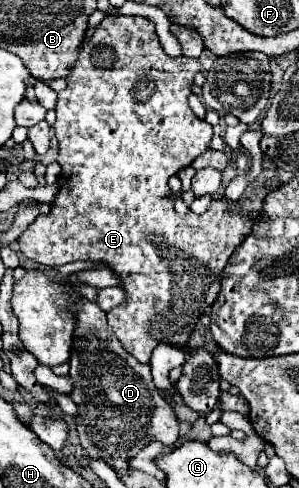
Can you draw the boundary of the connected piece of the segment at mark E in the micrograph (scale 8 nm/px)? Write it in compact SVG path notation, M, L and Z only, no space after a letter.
M105 17L101 21L101 25L95 31L87 33L87 43L81 47L81 57L79 63L75 63L75 67L71 69L71 79L67 79L67 89L63 89L59 93L59 101L57 101L57 121L55 121L55 137L59 141L59 165L61 165L61 175L57 181L57 189L59 193L55 195L53 203L51 203L51 211L49 215L39 215L21 235L19 235L19 245L25 257L45 265L45 267L55 267L55 265L63 265L63 263L73 263L73 261L101 261L105 263L121 281L121 289L127 293L125 303L121 307L113 307L111 311L107 311L107 323L111 325L111 329L115 331L117 339L121 341L121 345L125 347L125 351L129 355L133 355L139 363L149 363L153 349L159 343L169 343L169 345L177 345L177 347L187 347L189 343L189 335L195 329L195 323L199 321L199 317L203 313L209 311L209 307L217 301L219 289L221 289L221 275L223 269L231 257L231 253L243 243L243 239L247 235L251 235L253 231L253 219L249 219L239 203L231 203L225 197L219 197L215 201L211 201L209 209L203 215L195 215L193 219L181 219L175 213L173 207L173 199L171 199L171 189L167 185L169 177L179 173L183 167L191 165L195 157L199 157L201 153L207 151L207 145L211 141L213 135L213 127L201 119L195 117L195 113L191 111L187 97L191 95L191 85L193 85L193 77L195 73L199 73L199 61L191 59L191 57L177 57L171 59L165 55L157 35L155 35L155 23L151 23L145 17Z

